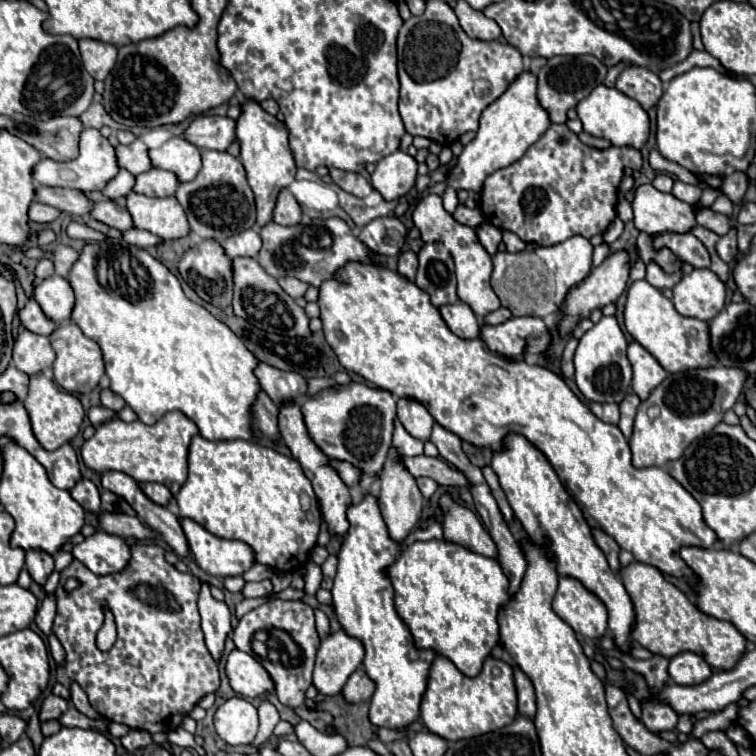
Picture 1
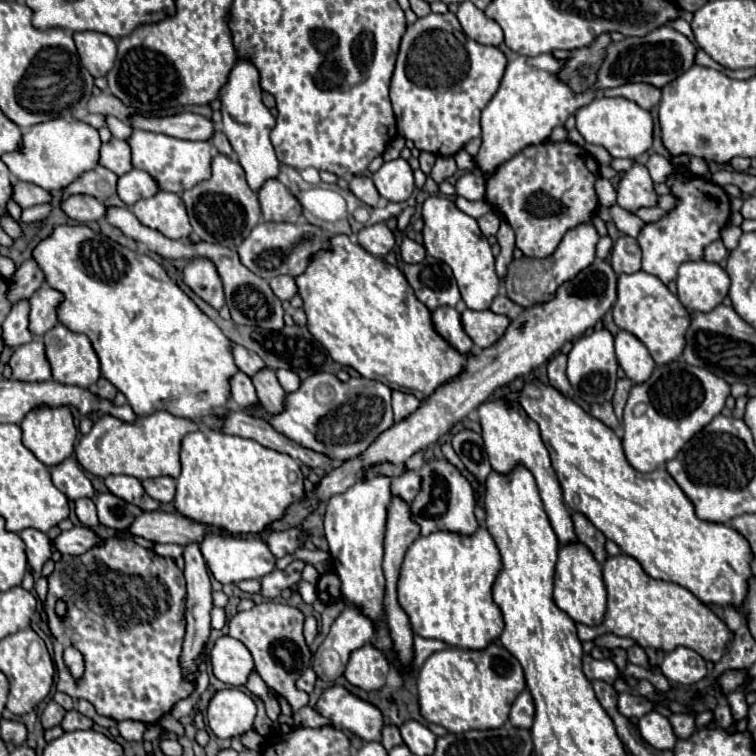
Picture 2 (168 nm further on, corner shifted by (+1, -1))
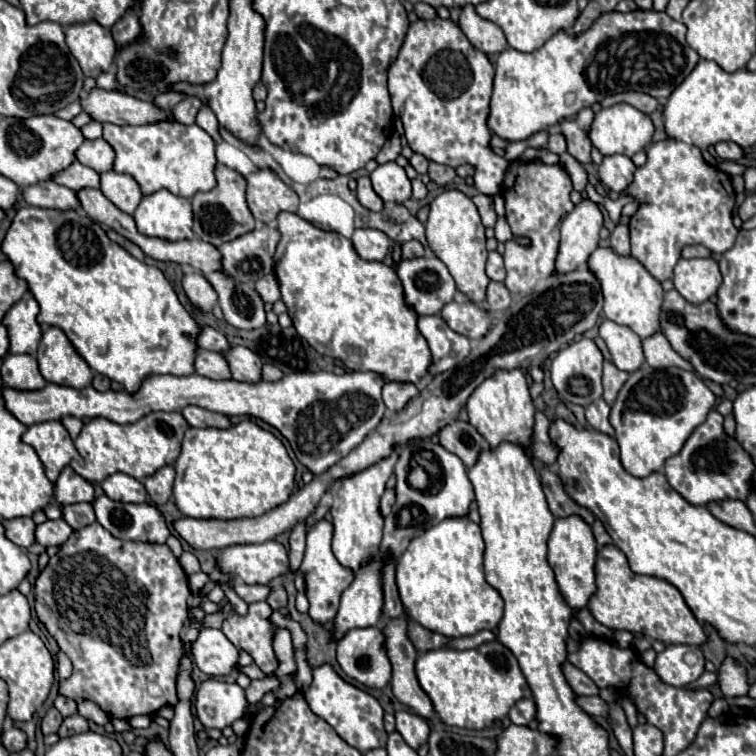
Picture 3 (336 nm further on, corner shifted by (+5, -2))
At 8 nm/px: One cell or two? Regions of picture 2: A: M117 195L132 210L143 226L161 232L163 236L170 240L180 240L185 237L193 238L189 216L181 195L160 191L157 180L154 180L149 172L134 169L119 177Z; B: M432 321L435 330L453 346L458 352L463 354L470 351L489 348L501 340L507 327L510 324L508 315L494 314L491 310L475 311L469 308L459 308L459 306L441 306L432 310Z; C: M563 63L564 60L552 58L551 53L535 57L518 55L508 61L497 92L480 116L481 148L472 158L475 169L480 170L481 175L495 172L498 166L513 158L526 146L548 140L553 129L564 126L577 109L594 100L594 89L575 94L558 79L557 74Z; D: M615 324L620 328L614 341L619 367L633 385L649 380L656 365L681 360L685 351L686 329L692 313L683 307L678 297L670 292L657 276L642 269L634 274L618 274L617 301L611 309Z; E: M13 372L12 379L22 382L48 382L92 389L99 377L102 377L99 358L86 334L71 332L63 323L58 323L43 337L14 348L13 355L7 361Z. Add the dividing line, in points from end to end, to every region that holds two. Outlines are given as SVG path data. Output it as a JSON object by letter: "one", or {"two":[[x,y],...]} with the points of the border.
{"A":{"two":[[160,191],[149,197],[140,198],[129,207]]},"B":{"two":[[461,308],[460,319],[462,327],[475,348]]},"C":"one","D":{"two":[[620,330],[624,329],[632,333],[648,351],[656,364]]},"E":{"two":[[42,337],[46,359],[52,380]]}}

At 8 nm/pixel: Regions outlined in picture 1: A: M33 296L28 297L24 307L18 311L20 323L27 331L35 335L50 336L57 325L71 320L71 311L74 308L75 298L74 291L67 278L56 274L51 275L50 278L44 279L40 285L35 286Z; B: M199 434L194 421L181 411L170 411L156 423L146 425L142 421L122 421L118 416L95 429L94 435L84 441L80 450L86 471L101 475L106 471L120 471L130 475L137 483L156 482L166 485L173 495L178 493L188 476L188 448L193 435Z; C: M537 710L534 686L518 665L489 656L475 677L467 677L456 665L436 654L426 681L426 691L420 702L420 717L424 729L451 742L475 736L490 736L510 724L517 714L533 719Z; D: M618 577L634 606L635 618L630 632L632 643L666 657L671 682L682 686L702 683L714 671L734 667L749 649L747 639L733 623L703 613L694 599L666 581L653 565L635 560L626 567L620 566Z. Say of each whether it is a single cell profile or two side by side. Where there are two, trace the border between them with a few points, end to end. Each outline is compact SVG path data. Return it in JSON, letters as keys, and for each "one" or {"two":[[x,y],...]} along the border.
{"A":{"two":[[33,297],[42,313],[57,324]]},"B":"one","C":{"two":[[512,663],[513,681],[516,690],[516,710],[519,713]]},"D":{"two":[[668,659],[682,650],[692,650],[699,654],[714,670]]}}

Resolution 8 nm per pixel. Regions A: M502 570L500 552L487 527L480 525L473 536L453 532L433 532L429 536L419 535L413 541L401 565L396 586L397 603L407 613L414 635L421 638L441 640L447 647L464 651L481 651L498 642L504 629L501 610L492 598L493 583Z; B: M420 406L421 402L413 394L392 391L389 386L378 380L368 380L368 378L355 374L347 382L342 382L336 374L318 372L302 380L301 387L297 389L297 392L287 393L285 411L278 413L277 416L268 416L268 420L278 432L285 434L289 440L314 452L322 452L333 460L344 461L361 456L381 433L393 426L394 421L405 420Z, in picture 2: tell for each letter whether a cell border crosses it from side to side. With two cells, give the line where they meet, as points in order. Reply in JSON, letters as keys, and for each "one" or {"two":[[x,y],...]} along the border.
{"A":"one","B":{"two":[[392,391],[391,409],[394,420]]}}

